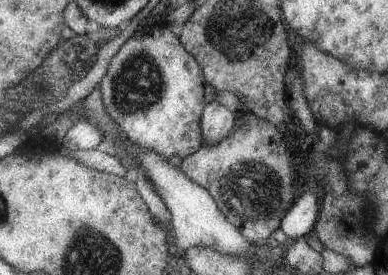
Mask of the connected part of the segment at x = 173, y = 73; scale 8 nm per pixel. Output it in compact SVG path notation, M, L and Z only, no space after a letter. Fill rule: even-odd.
M167 24L154 27L143 25L134 31L111 57L107 73L102 77L99 86L108 114L120 126L130 143L156 151L156 154L165 159L174 154L183 159L202 145L199 120L204 105L212 101L215 90L205 82L199 63L188 54L179 38L167 28Z

